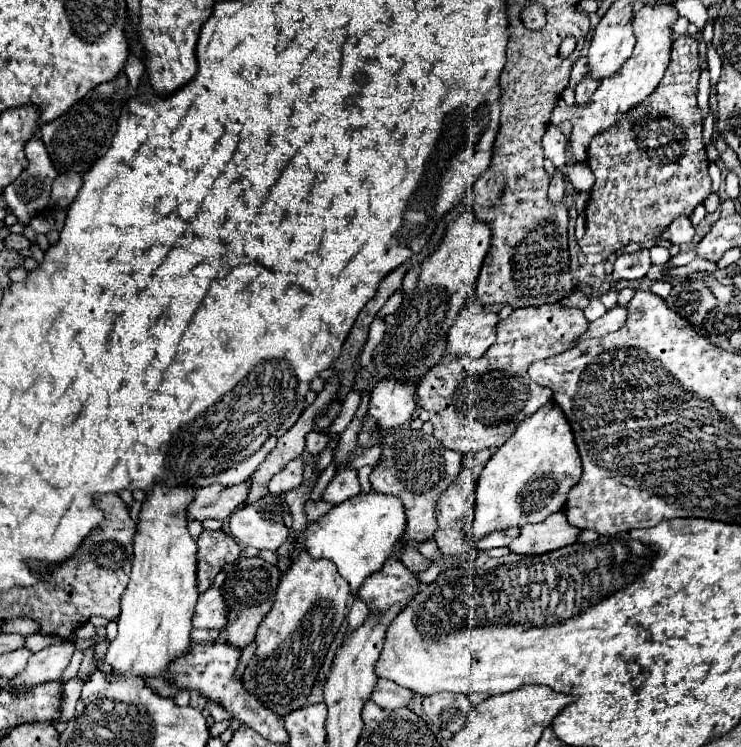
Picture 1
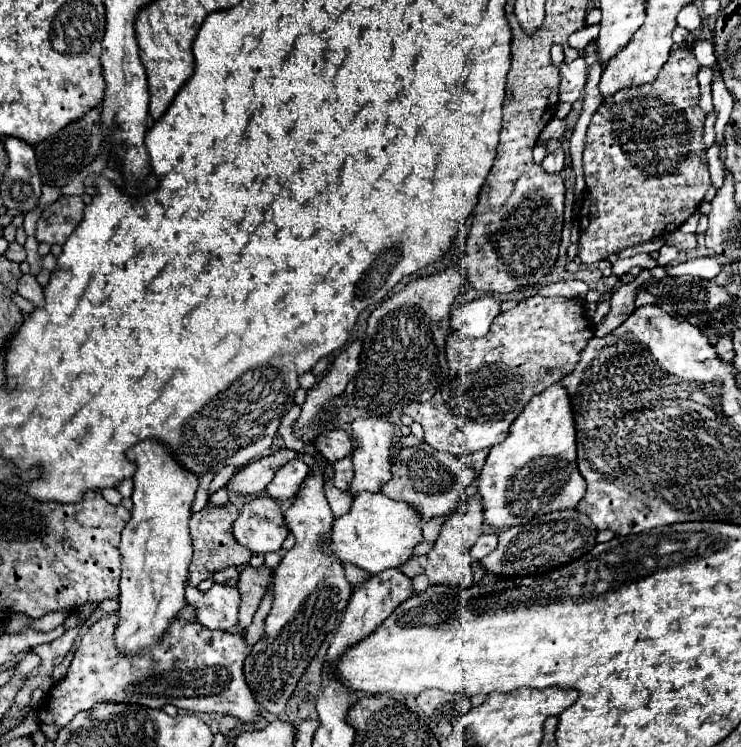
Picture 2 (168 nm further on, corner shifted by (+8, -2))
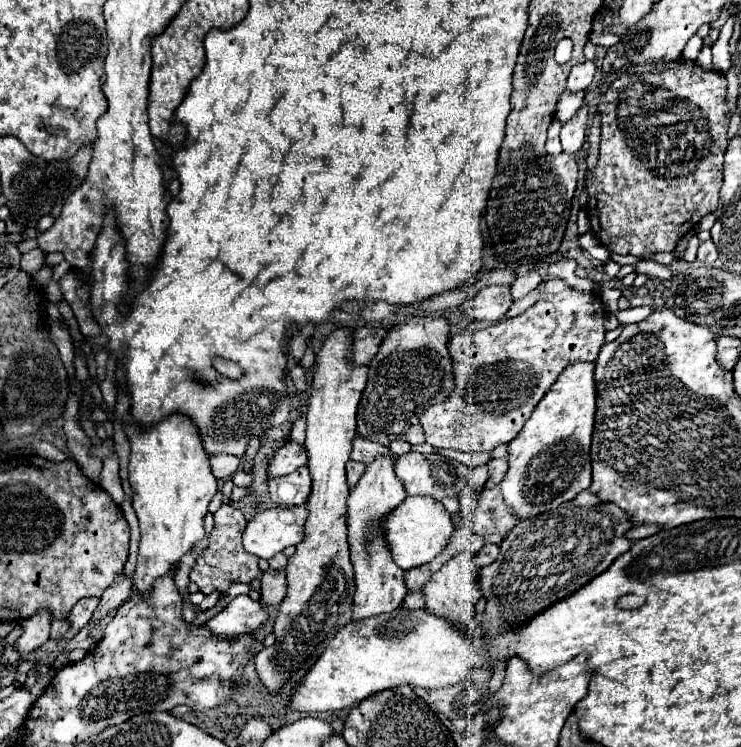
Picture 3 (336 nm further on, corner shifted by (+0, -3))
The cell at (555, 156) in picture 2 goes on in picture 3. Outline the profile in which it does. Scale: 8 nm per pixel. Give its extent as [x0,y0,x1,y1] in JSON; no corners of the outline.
[561,102,587,154]

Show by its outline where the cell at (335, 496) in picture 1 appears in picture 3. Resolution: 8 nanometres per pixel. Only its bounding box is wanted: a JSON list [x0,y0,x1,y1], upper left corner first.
[347,460,365,488]

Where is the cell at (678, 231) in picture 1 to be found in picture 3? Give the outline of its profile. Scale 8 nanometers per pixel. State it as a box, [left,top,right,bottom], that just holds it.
[697,240,717,266]

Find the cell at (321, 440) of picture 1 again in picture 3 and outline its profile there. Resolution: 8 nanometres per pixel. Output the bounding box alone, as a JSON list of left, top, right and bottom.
[351,436,397,464]

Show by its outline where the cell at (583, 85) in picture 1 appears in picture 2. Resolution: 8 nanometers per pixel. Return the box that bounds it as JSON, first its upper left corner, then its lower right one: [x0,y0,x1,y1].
[559,57,587,103]

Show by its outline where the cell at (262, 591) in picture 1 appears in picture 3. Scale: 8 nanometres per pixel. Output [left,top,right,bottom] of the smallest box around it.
[261,570,287,606]

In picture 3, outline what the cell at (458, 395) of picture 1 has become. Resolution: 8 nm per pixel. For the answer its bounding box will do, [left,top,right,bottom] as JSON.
[421,276,605,452]

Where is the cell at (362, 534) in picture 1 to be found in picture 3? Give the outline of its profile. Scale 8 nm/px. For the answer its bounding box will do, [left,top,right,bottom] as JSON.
[383,496,455,570]

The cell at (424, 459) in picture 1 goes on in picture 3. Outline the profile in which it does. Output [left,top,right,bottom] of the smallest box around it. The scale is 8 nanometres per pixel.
[395,452,469,500]

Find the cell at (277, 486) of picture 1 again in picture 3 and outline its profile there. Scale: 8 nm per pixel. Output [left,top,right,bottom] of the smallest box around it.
[269,466,311,506]

